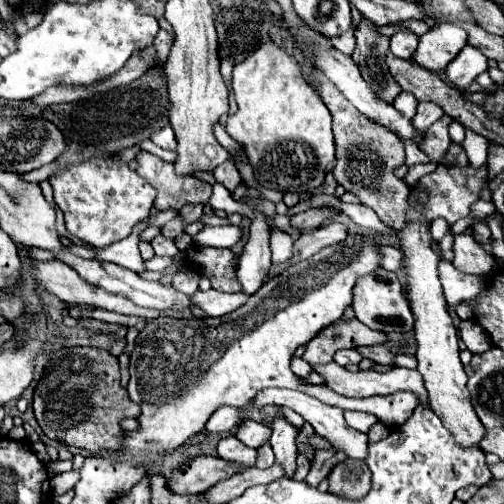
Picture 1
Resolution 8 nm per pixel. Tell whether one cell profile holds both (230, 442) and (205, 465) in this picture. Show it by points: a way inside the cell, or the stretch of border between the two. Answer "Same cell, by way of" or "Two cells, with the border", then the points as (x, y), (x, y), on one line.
Two cells, with the border (217, 456), (221, 457), (221, 459), (226, 459), (227, 461), (232, 461), (233, 463), (244, 465), (246, 468)

